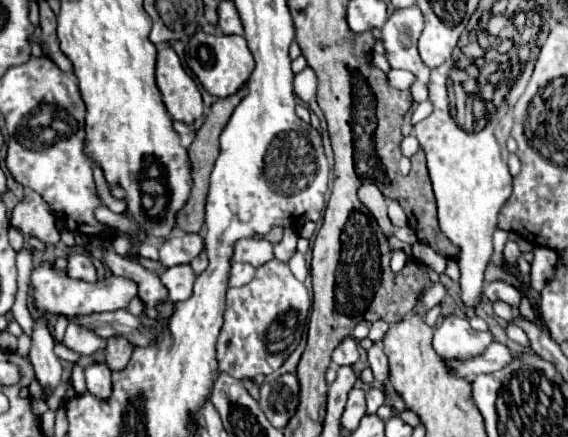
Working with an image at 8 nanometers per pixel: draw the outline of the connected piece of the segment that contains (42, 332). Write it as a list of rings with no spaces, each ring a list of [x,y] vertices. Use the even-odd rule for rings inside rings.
[[[46,316],[34,318],[34,328],[32,328],[32,348],[30,348],[30,362],[36,372],[36,380],[44,386],[54,390],[62,380],[62,366],[60,358],[54,354],[54,336],[50,330],[50,322]]]

